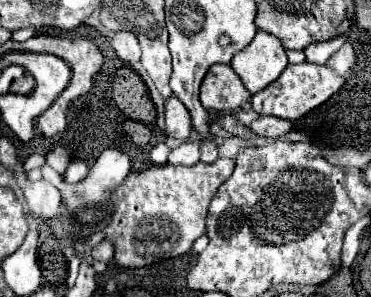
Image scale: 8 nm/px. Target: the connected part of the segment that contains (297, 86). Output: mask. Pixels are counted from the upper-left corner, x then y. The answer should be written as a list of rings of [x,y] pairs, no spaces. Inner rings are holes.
[[[311,62],[287,64],[283,74],[273,84],[269,84],[263,92],[257,92],[251,98],[251,106],[261,116],[263,114],[277,116],[277,118],[287,118],[287,120],[295,122],[301,116],[305,116],[307,112],[311,112],[317,106],[321,106],[323,102],[327,102],[343,84],[345,84],[345,78],[339,76],[329,66],[319,66],[319,64],[311,64]]]

